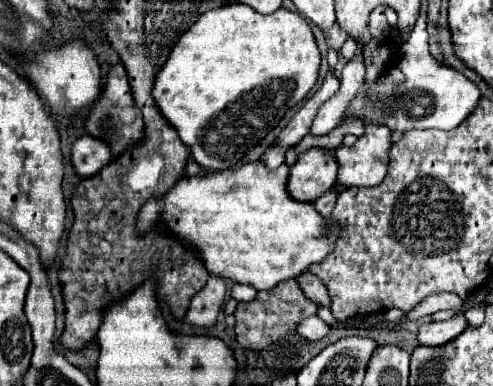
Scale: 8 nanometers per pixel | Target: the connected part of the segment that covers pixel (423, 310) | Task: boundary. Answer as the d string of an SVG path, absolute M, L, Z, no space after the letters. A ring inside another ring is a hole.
M438 293L438 295L430 295L428 299L422 299L422 303L418 303L414 309L410 309L408 313L404 313L404 319L416 321L422 317L428 317L436 311L444 311L444 309L456 309L464 305L462 299L458 299L458 295L446 295L446 293Z

